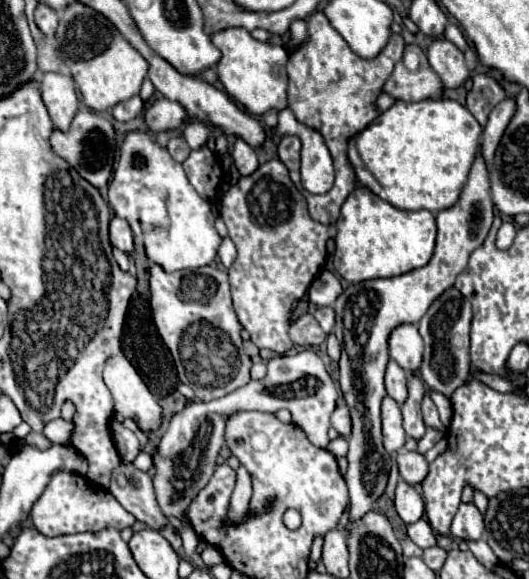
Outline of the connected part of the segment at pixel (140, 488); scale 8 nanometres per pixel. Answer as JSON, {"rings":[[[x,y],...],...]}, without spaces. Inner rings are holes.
{"rings":[[[123,461],[111,475],[109,493],[141,523],[153,531],[161,531],[167,525],[167,517],[159,511],[155,499],[153,481],[147,473],[135,469],[131,463]]]}

